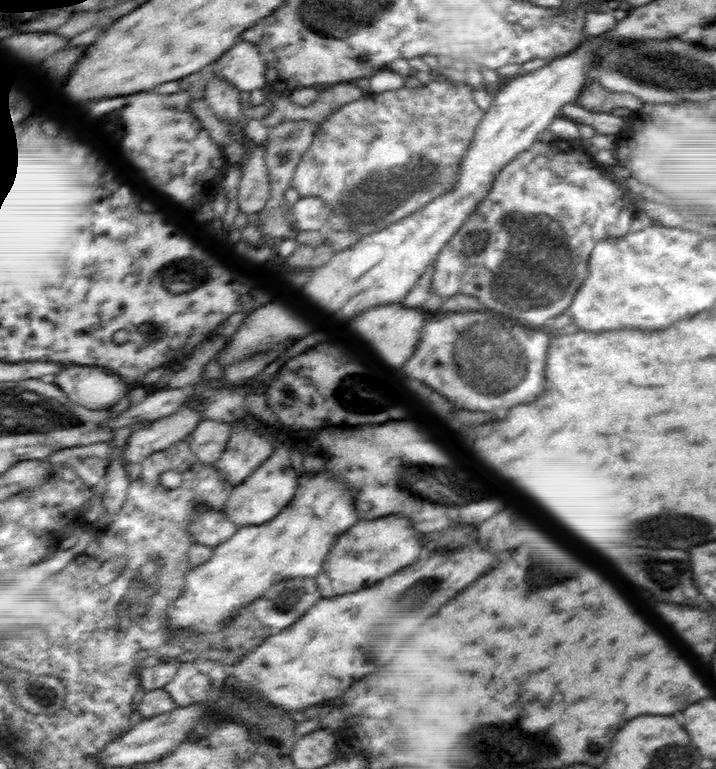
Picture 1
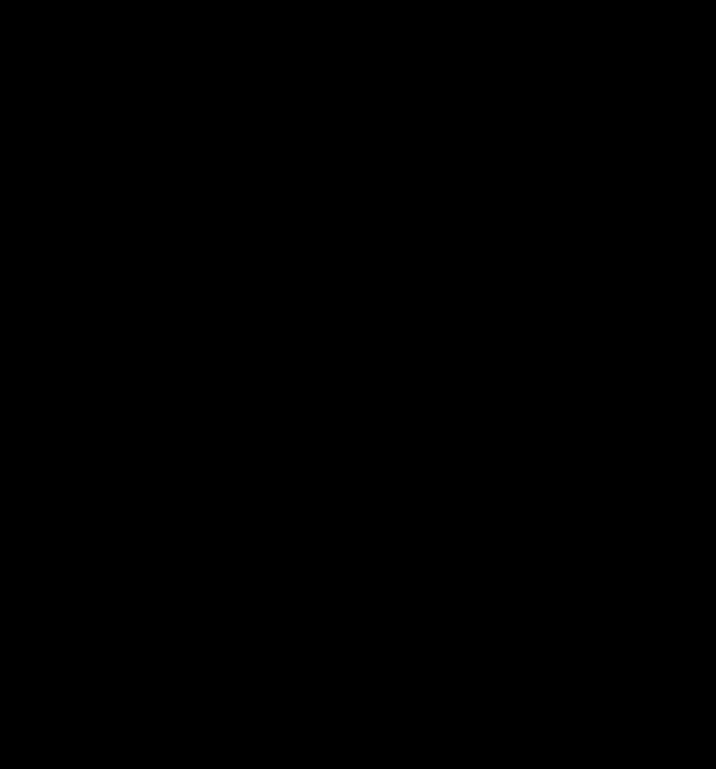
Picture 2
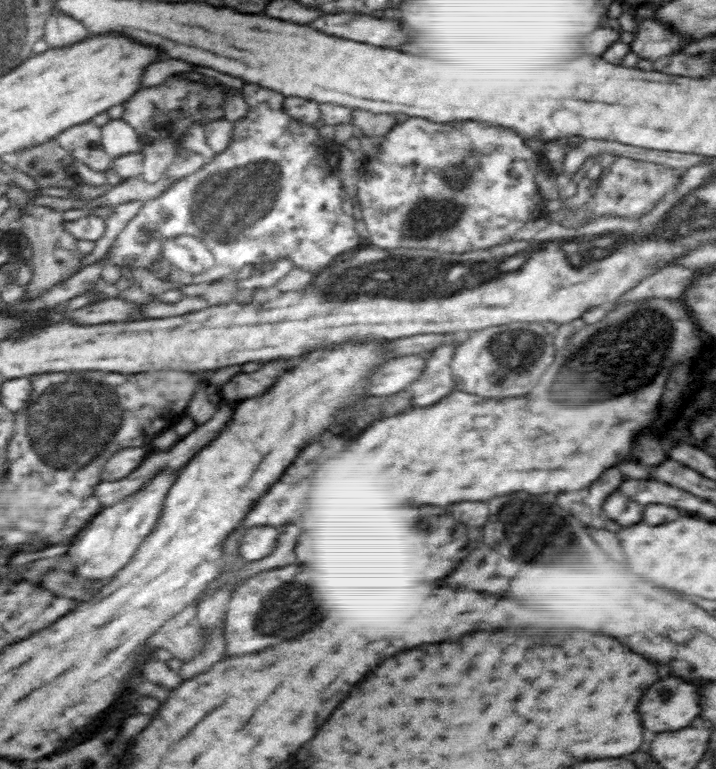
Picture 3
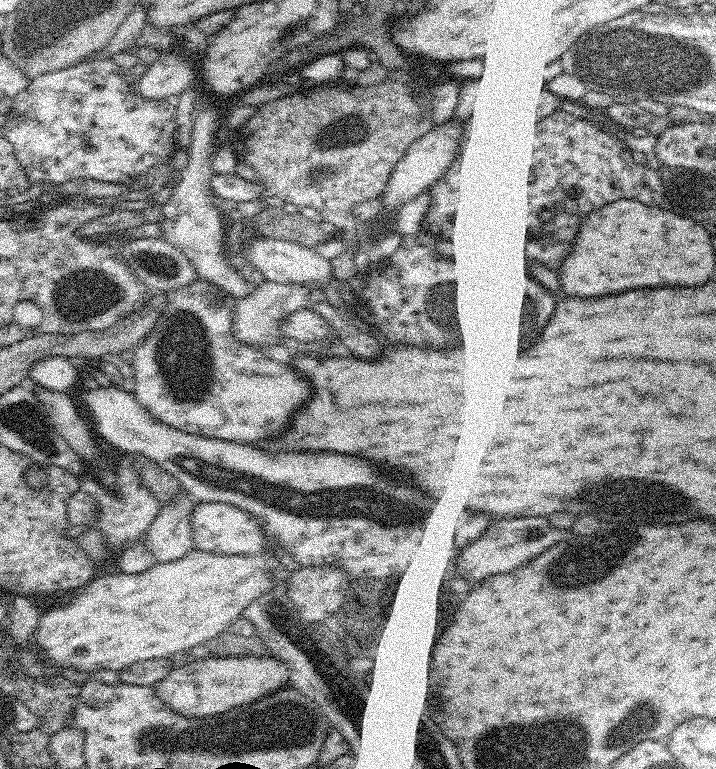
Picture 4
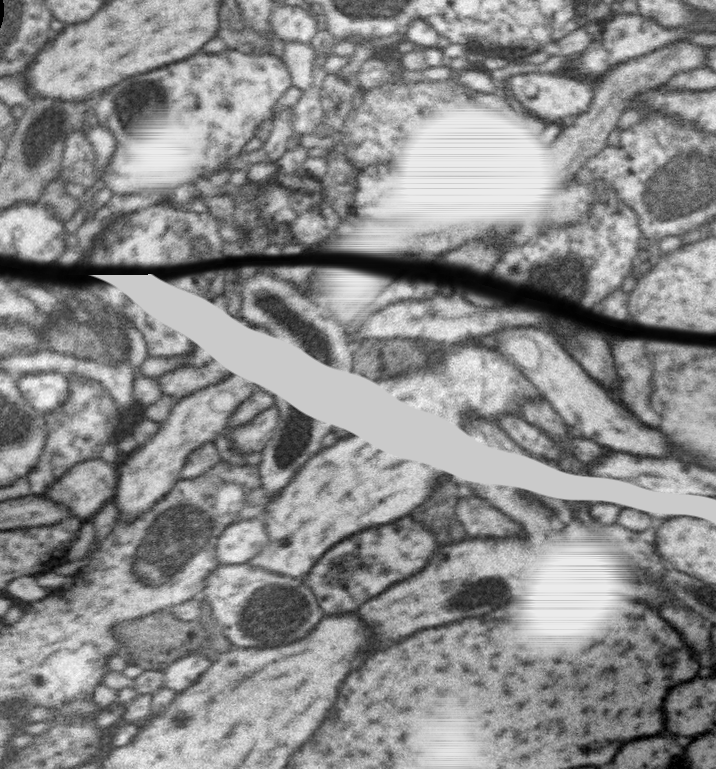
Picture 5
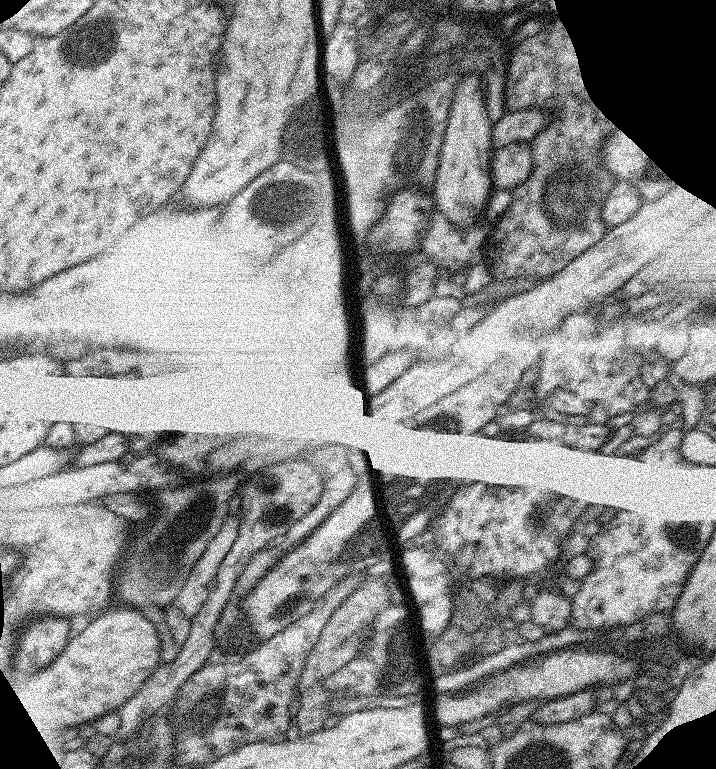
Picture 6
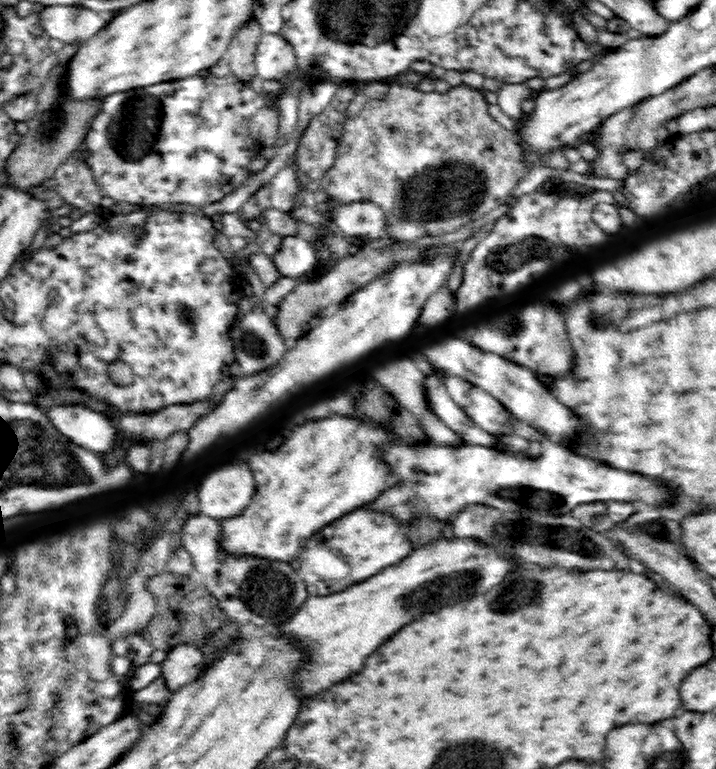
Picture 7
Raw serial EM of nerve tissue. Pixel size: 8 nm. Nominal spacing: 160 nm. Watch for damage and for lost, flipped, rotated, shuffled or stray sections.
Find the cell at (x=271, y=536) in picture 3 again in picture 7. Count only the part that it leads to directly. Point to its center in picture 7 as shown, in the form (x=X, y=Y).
(x=230, y=488)

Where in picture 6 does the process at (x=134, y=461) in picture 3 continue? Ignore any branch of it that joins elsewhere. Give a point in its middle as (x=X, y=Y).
(x=511, y=165)

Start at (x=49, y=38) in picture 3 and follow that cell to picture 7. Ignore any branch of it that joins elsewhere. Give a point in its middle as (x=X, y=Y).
(x=70, y=25)

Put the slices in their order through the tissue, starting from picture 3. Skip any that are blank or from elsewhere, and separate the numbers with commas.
3, 6, 5, 7, 1, 4

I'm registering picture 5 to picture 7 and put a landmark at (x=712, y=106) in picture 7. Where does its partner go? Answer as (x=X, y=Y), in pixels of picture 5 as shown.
(x=699, y=69)

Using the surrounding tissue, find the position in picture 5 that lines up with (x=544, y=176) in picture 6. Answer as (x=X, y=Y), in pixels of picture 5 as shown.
(x=75, y=458)

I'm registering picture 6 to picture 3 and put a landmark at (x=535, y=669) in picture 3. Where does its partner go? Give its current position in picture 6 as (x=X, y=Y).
(x=65, y=206)

